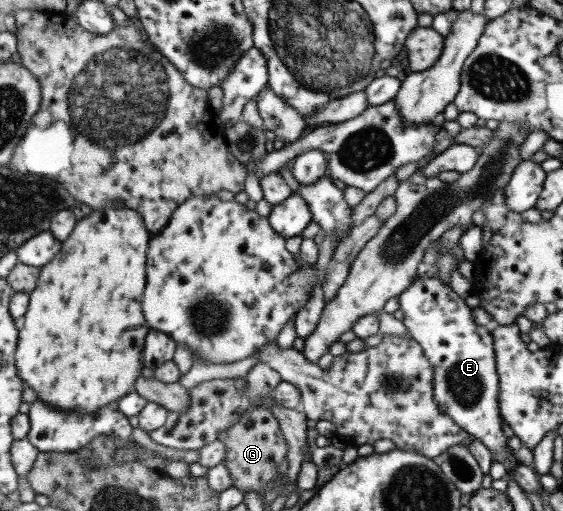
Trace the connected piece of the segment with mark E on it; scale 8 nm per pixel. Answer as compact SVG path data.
M435 277L415 279L398 298L400 311L404 314L401 323L404 325L406 333L421 347L422 353L431 365L432 398L438 404L438 409L474 439L481 441L490 451L504 451L508 457L504 463L505 468L512 471L518 461L514 456L515 451L506 446L508 438L504 437L500 429L503 419L499 414L496 397L498 374L495 370L491 331L488 331L487 327L475 325L470 318L472 308L468 308L464 304L464 299L452 292L449 285L444 285Z

